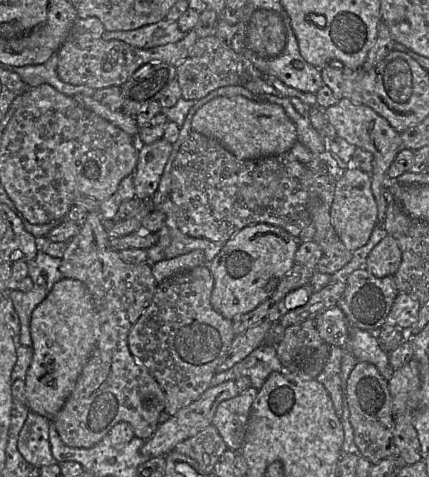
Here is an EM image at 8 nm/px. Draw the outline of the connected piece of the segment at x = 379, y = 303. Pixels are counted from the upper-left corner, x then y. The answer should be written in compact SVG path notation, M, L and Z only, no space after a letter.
M360 268L349 275L346 289L337 306L344 312L351 326L376 333L385 325L386 318L398 294L394 276L378 278L366 269Z

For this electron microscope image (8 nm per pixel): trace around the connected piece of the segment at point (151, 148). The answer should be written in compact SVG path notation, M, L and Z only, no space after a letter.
M164 138L150 144L139 144L139 154L132 174L135 198L149 200L158 189L172 144Z

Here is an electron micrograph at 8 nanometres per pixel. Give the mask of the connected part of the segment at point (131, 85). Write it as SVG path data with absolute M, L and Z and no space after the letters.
M148 63L142 65L136 72L120 87L123 97L121 111L132 117L146 108L151 102L158 101L166 90L167 85L176 77L175 66L167 63Z

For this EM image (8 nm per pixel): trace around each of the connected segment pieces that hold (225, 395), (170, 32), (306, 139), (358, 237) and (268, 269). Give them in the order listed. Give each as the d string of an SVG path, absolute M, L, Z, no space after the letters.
M226 381L207 389L196 401L181 409L167 422L159 425L154 435L141 448L141 454L147 457L166 457L176 446L183 441L194 437L212 424L213 418L220 403L239 395L236 382Z
M163 19L129 31L104 31L105 41L120 40L133 47L150 49L181 40L185 33L179 29L177 21Z
M254 94L259 96L258 102L269 102L281 106L296 127L297 141L303 144L311 153L319 154L325 151L324 141L309 119L299 114L289 98L274 94Z
M348 168L335 183L330 216L334 230L351 252L364 246L377 223L377 205L371 190L370 175L359 168Z
M267 223L249 225L234 234L208 264L214 278L211 294L213 309L233 320L269 299L273 294L266 291L266 284L272 278L281 280L292 269L298 245L297 238Z

